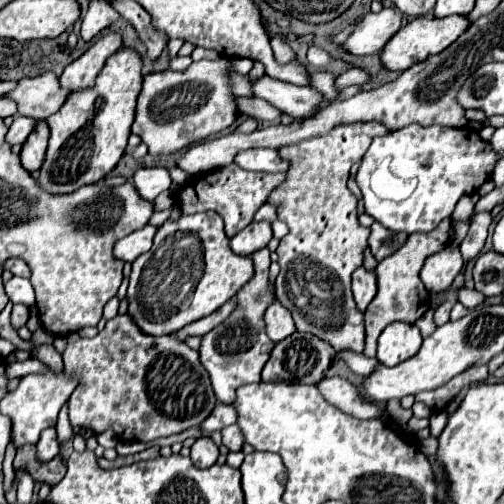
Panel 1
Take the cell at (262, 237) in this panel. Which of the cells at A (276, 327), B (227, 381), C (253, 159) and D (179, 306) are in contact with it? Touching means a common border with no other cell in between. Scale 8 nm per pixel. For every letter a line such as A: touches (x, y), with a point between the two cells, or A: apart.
A: apart
B: touches (257, 250)
C: apart
D: touches (236, 253)

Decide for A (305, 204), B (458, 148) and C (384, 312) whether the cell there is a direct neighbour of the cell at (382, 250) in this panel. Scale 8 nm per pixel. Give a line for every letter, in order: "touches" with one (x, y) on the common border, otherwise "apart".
A: touches (368, 237)
B: touches (390, 229)
C: touches (395, 250)

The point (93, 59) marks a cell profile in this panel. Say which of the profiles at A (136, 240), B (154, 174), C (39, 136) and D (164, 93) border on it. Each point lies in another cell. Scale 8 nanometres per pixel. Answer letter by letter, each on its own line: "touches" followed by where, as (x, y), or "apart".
A: apart
B: apart
C: apart
D: apart

